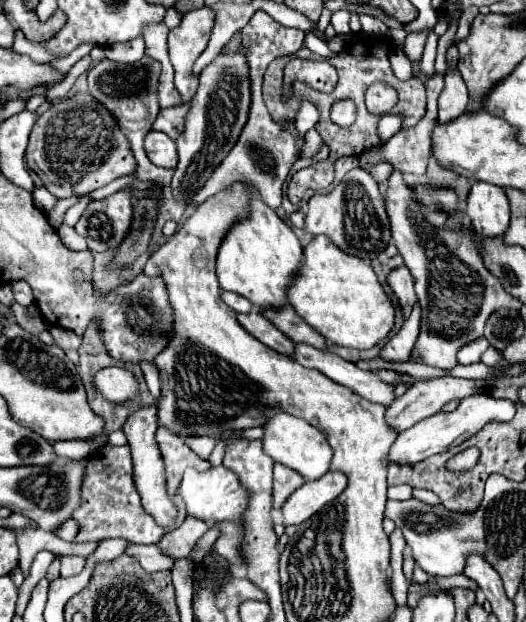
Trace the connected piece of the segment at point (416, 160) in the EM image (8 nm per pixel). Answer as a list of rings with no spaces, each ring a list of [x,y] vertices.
[[[433,75],[429,81],[427,81],[427,113],[423,115],[423,119],[411,127],[411,129],[401,129],[399,133],[395,133],[385,145],[381,145],[375,153],[375,159],[369,159],[369,153],[365,153],[361,165],[365,167],[367,165],[377,165],[381,161],[385,163],[391,163],[393,167],[397,167],[397,171],[401,173],[413,173],[413,175],[425,175],[425,167],[429,163],[429,157],[431,157],[431,129],[433,125],[437,123],[437,97],[441,93],[441,89],[445,87],[445,77],[443,75]]]

